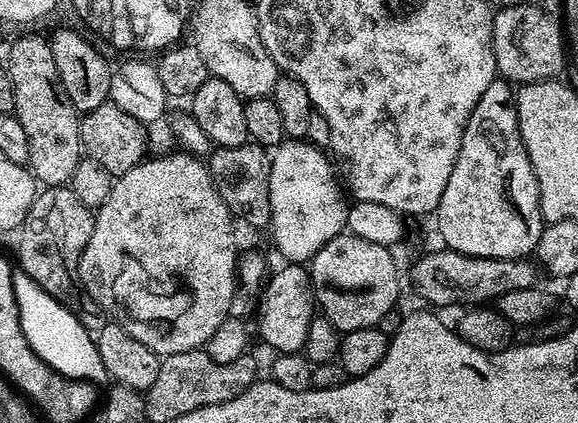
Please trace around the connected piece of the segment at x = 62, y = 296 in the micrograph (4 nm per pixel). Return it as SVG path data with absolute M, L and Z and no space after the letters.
M46 186L35 195L18 236L18 260L21 271L28 273L52 298L59 301L91 334L104 330L106 311L86 292L80 278L80 254L88 246L94 229L94 212L76 198L69 186Z

